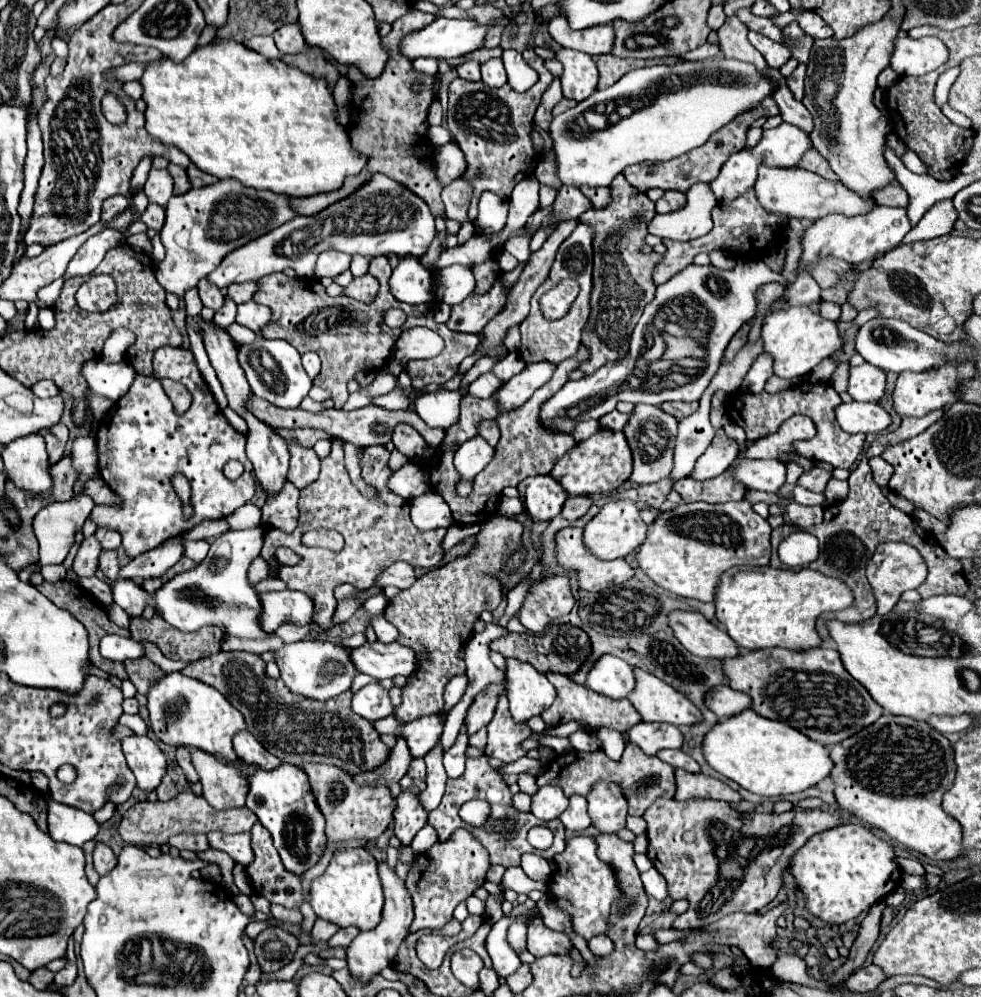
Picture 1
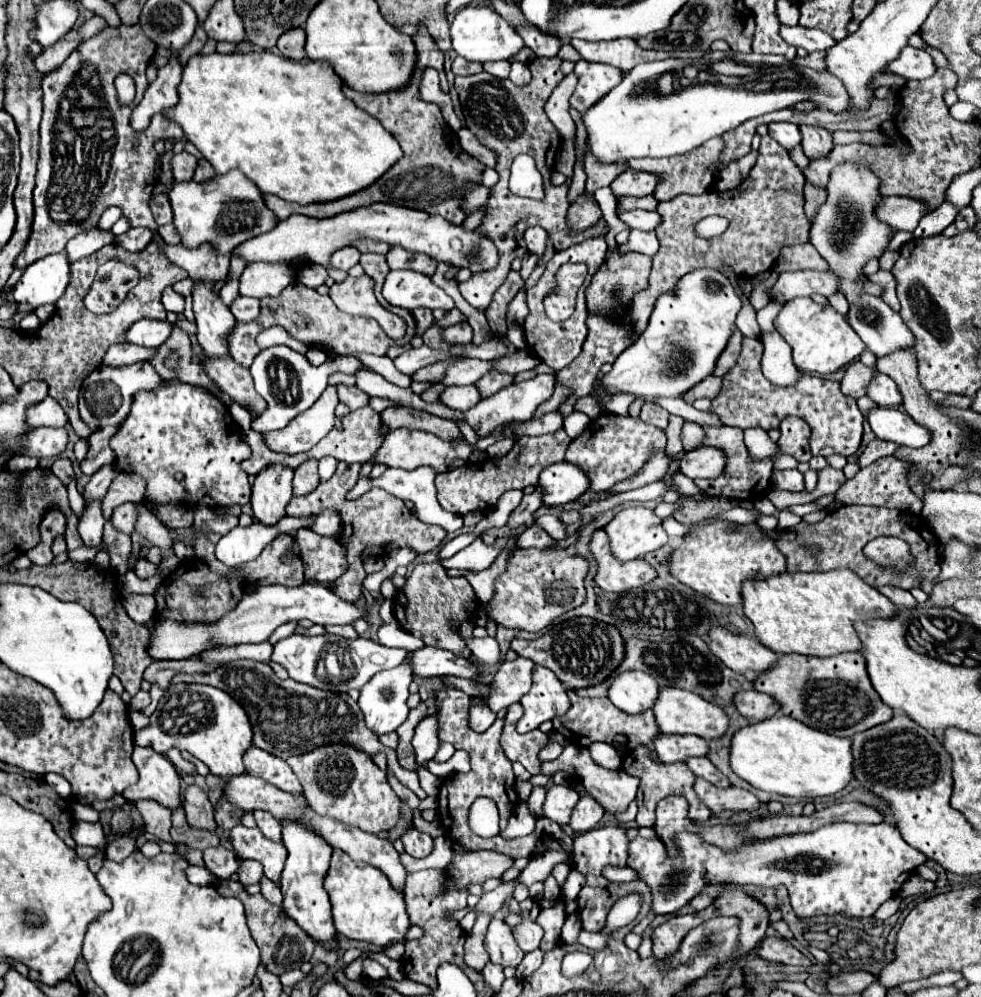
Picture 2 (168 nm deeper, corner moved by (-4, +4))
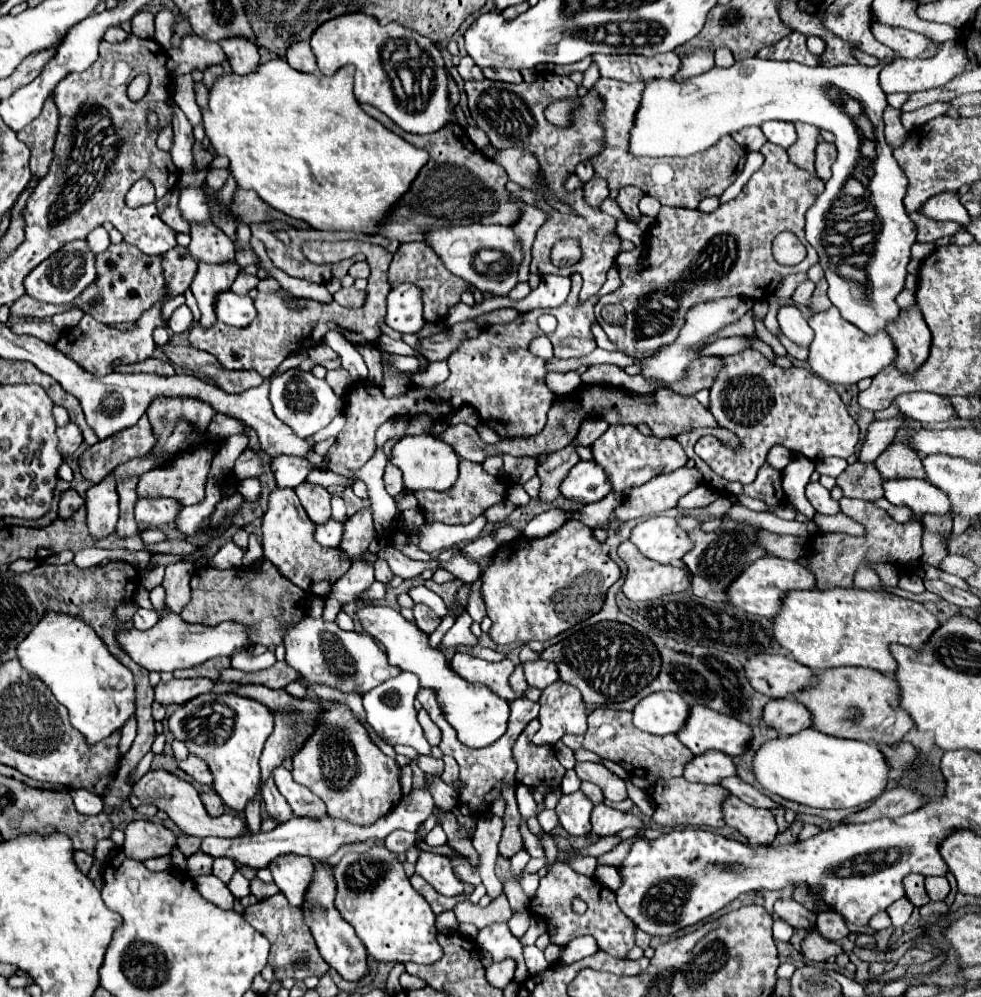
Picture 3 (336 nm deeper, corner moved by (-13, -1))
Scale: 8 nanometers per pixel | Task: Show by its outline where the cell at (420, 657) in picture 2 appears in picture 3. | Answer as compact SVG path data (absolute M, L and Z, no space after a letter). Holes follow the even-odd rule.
M455 653L451 667L457 675L461 675L467 681L485 683L491 691L495 691L505 701L515 701L521 697L509 687L509 675L513 673L511 659L491 663L491 661L485 661L485 659L467 655L467 653Z

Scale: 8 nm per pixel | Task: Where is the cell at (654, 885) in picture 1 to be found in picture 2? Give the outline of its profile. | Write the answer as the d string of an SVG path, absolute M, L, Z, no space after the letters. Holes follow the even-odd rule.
M608 866L604 870L604 876L610 880L610 882L630 882L630 880L636 880L638 872L630 870L630 868L614 868L614 866Z

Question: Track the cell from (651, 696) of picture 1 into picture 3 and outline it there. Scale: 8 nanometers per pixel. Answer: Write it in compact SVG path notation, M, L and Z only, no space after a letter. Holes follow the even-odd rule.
M695 705L691 707L689 719L677 737L695 755L703 755L705 751L721 751L737 757L751 741L751 727L735 717Z

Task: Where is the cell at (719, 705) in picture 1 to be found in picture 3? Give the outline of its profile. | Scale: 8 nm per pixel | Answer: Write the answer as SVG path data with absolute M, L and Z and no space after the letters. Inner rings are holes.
M773 699L763 711L763 719L769 727L779 731L783 737L795 735L803 729L813 727L811 713L807 707L793 699Z

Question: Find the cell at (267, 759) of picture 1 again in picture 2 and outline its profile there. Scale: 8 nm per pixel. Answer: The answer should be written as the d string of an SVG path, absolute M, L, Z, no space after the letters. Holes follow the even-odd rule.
M250 746L246 750L244 766L246 766L248 774L258 776L272 786L278 786L278 788L282 788L286 792L292 792L292 794L302 792L298 776L290 770L288 762L284 762L278 756L266 754L266 750L260 750L258 746Z

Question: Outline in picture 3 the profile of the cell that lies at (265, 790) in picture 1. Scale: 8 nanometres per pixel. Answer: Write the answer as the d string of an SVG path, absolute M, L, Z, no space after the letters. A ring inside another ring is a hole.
M327 863L315 865L313 873L313 883L307 891L307 905L305 905L305 915L307 915L307 925L311 927L313 939L319 947L321 957L345 979L345 981L361 981L369 973L367 965L367 949L363 947L363 941L357 939L355 929L343 917L333 905L335 899L335 879L333 879L333 869Z

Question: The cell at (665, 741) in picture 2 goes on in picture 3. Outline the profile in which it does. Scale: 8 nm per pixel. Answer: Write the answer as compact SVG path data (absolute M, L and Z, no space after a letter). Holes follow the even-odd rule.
M707 751L705 755L693 757L687 763L683 777L689 783L707 783L707 785L721 785L721 779L737 775L735 763L729 755L719 751Z

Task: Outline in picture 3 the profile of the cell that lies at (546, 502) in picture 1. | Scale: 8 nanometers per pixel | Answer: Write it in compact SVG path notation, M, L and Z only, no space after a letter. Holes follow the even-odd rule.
M579 461L561 483L561 495L579 503L601 501L613 491L603 467L595 461Z

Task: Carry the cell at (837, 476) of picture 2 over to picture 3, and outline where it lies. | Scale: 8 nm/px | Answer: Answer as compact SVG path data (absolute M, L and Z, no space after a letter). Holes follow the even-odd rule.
M855 461L839 477L837 485L843 489L845 497L861 501L877 501L883 497L882 478L875 465L865 465Z

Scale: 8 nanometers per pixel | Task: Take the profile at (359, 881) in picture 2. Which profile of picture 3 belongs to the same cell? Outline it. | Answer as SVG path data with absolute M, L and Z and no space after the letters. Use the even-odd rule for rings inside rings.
M375 843L367 853L345 853L343 859L333 869L333 877L337 883L337 897L335 897L335 909L341 913L341 917L355 929L357 937L365 943L369 955L375 961L381 963L421 963L431 965L441 959L443 949L437 941L437 927L435 927L435 913L431 911L429 903L423 895L419 895L411 883L409 877L403 871L403 865L399 857L393 851L387 851L385 843Z

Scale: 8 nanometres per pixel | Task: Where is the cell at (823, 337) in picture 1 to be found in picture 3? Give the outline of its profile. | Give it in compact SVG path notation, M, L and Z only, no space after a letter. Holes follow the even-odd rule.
M835 307L813 315L809 325L815 331L815 339L809 347L807 363L811 371L827 383L855 385L865 377L875 377L881 369L893 365L897 359L895 343L887 331L879 331L879 335L863 335L863 331L859 331L859 327L851 327L851 323L847 323L839 311L835 311Z

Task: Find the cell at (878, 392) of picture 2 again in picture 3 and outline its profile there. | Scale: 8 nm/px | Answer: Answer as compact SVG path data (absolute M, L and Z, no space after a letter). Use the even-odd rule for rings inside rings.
M905 393L905 395L899 395L893 403L899 405L903 415L923 425L951 421L957 417L957 411L951 399L935 393Z

